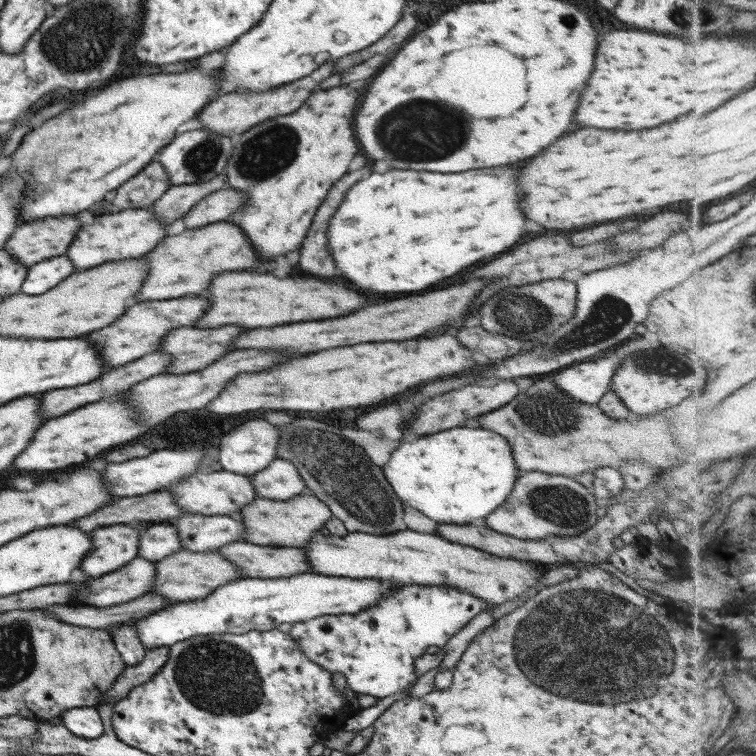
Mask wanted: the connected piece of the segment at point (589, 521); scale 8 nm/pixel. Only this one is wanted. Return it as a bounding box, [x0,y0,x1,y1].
[486,471,596,540]

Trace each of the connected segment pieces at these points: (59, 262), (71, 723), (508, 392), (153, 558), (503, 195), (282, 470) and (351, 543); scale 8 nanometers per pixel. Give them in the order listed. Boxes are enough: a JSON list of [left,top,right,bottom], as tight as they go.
[[21,254,75,296],[60,707,104,739],[408,379,518,434],[137,523,182,563],[328,168,526,294],[250,458,308,500],[302,529,542,605]]

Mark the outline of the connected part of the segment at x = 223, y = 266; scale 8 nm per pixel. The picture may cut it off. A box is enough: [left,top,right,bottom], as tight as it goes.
[136,221,258,303]

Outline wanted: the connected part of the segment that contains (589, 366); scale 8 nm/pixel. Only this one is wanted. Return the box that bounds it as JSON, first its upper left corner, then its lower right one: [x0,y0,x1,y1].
[551,351,624,406]

